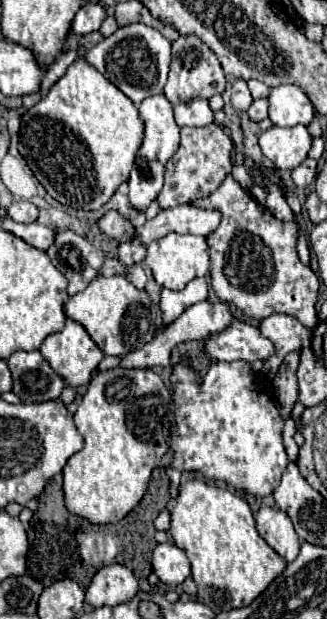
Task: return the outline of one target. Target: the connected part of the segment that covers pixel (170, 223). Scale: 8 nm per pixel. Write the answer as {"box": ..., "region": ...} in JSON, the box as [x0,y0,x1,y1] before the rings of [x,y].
{"box":[136,205,220,245],"region":[[[178,205],[160,211],[154,219],[146,221],[136,229],[136,241],[150,245],[152,241],[164,237],[166,233],[190,233],[208,237],[220,225],[220,211],[200,209],[196,205]]]}

